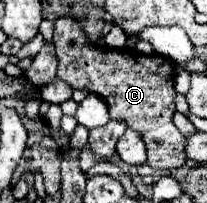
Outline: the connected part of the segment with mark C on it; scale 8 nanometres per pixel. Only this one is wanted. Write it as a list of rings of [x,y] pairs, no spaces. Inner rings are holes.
[[[71,17],[55,21],[55,53],[59,57],[57,77],[67,81],[73,89],[87,89],[103,97],[109,105],[111,119],[123,119],[127,127],[141,133],[147,145],[147,163],[157,169],[171,169],[185,165],[185,137],[173,125],[175,89],[173,89],[173,61],[163,55],[139,55],[137,51],[109,49],[89,45],[79,23]]]

